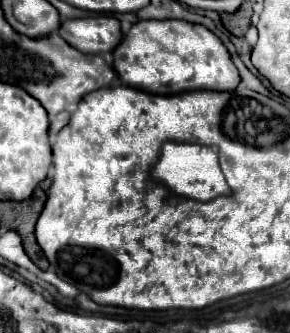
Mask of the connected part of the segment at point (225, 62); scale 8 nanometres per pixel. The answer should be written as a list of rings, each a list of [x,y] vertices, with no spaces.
[[[175,19],[137,21],[115,47],[113,69],[125,85],[157,95],[193,89],[231,91],[231,87],[239,85],[237,67],[219,37],[203,25]]]

